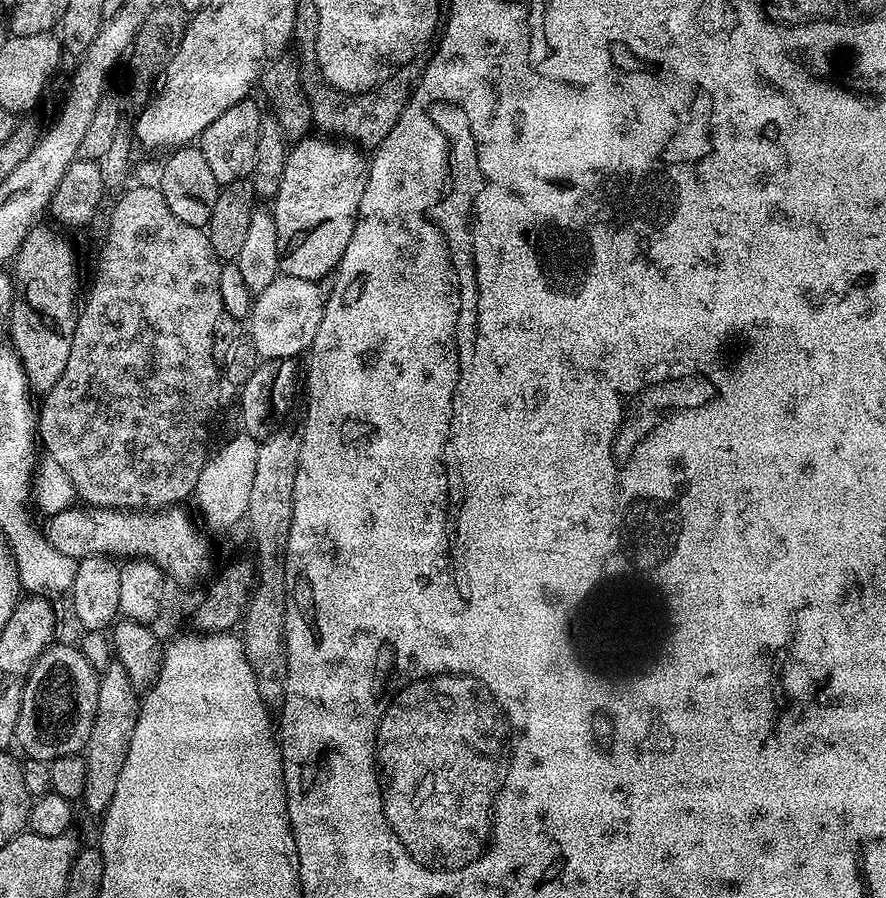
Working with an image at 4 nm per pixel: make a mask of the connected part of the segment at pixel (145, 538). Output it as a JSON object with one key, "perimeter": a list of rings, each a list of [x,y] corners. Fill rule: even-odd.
{"perimeter":[[[73,506],[47,517],[42,531],[50,546],[58,554],[66,554],[80,561],[87,556],[111,554],[116,558],[143,558],[153,560],[157,566],[169,573],[168,567],[168,513],[166,510],[147,514],[143,511],[124,511],[113,508]]]}

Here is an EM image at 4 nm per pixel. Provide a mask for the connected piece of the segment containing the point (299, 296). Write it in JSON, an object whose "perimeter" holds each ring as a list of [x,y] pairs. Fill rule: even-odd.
{"perimeter":[[[283,274],[274,278],[266,290],[255,293],[252,301],[252,312],[246,321],[246,336],[251,340],[257,357],[261,361],[269,360],[291,360],[307,353],[314,342],[314,334],[318,334],[318,322],[322,322],[324,313],[325,297],[320,296],[318,292],[317,281],[307,280],[306,278],[294,278]]]}

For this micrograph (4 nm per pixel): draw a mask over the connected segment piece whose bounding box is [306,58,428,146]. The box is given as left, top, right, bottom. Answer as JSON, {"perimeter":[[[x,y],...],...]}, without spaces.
{"perimeter":[[[410,58],[404,64],[398,65],[398,70],[392,74],[390,82],[378,82],[378,86],[358,94],[350,94],[346,90],[338,90],[338,86],[330,86],[330,82],[326,82],[323,78],[309,79],[306,87],[308,90],[308,101],[312,107],[313,125],[317,129],[326,128],[330,131],[327,133],[330,134],[340,136],[344,134],[346,136],[343,137],[351,138],[361,145],[379,146],[384,140],[381,136],[378,136],[378,126],[376,126],[374,116],[382,116],[382,114],[376,114],[376,110],[380,110],[380,112],[388,110],[386,108],[388,100],[394,100],[398,104],[396,112],[401,115],[409,96],[412,94],[416,81],[420,79],[420,73],[423,72],[424,65],[427,63],[428,58]]]}

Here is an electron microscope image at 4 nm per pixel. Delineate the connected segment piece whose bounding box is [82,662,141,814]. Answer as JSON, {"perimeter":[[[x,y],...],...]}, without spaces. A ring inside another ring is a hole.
{"perimeter":[[[111,663],[99,673],[98,710],[94,714],[94,726],[90,730],[88,745],[83,750],[86,762],[86,788],[82,797],[82,805],[88,812],[102,814],[110,806],[114,798],[114,790],[118,786],[118,774],[122,774],[122,762],[128,757],[130,738],[134,738],[134,726],[140,717],[141,697],[134,686],[130,686],[130,678],[126,678],[126,670],[118,663]]]}

